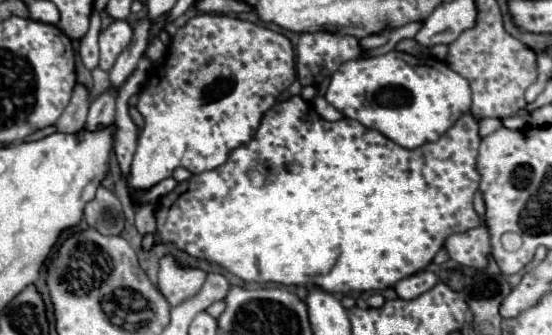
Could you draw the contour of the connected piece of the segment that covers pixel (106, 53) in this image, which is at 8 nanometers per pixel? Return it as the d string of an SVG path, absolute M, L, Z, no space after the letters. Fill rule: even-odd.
M113 21L105 31L99 35L99 49L101 59L99 67L103 71L109 71L119 57L119 53L131 43L131 25L127 21Z

